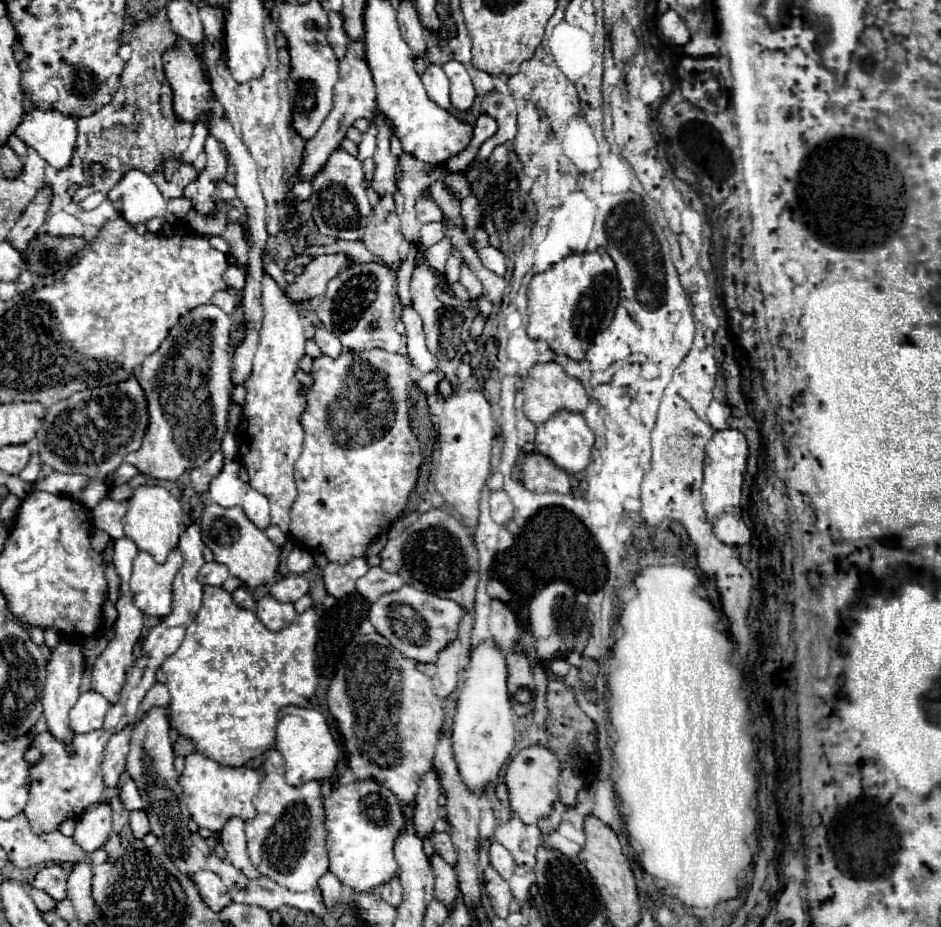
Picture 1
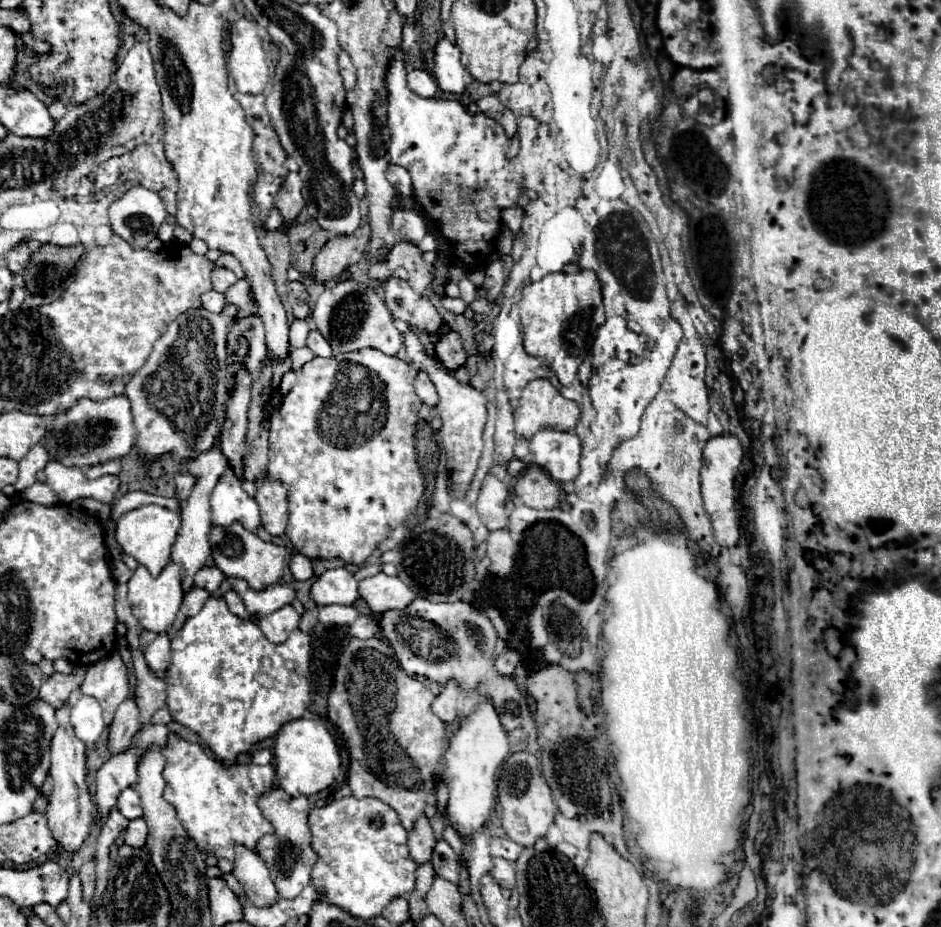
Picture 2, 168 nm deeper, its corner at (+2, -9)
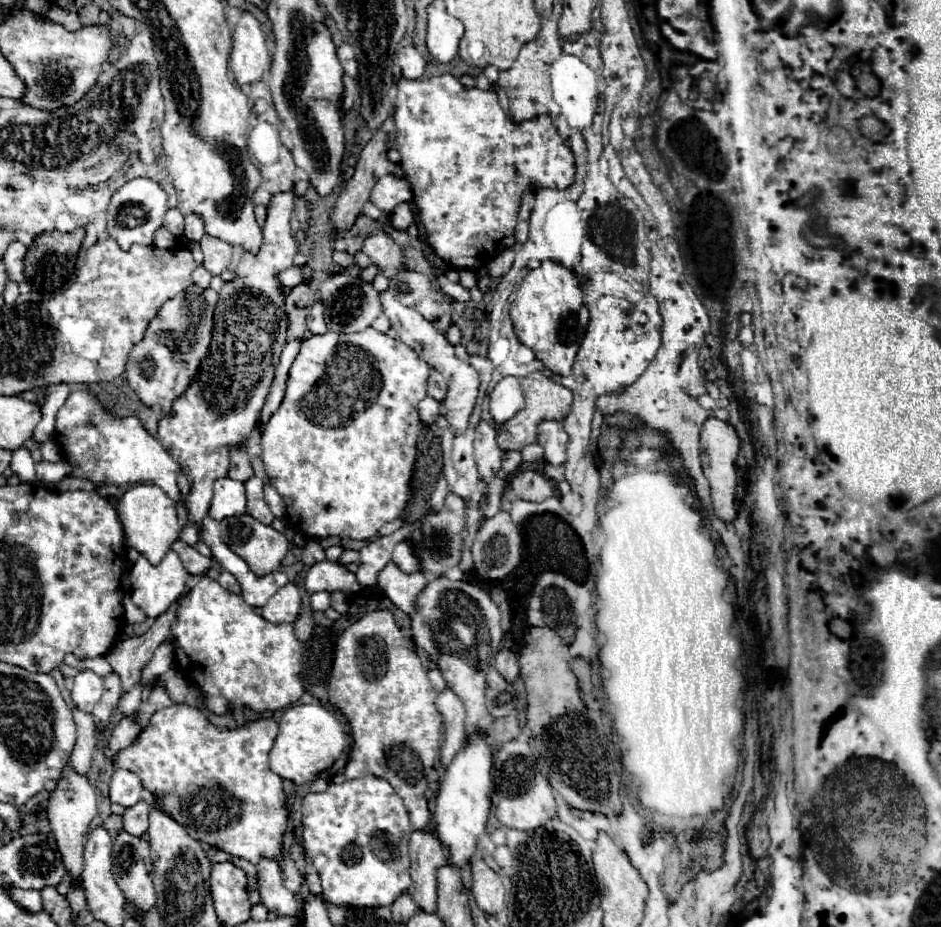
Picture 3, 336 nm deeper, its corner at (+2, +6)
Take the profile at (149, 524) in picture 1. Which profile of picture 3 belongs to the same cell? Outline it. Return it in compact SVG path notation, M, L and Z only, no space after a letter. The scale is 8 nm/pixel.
M154 483L130 487L118 503L118 517L124 527L126 543L144 555L152 565L158 565L172 543L178 539L180 525L176 517L176 503Z

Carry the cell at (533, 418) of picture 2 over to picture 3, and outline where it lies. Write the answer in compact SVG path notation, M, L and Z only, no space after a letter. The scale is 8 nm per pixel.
M540 371L530 373L528 377L522 379L522 393L524 393L524 399L526 399L526 407L500 427L498 447L500 447L502 451L510 451L510 449L522 451L522 447L534 443L534 441L536 441L536 425L538 425L540 421L546 421L546 419L562 421L562 419L566 417L566 413L570 413L572 401L574 401L570 389L566 389L564 385L554 383L552 379L548 379L548 377L546 377L544 373L540 373Z

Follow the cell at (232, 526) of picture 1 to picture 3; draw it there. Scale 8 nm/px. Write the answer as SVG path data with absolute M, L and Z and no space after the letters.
M248 513L238 515L238 517L222 519L220 521L220 535L222 535L222 541L234 553L238 553L250 565L250 569L254 569L254 573L258 573L260 577L280 569L280 563L282 563L282 559L284 559L284 555L288 551L288 539L284 537L284 533L272 529L270 525L264 525L264 523L256 521Z

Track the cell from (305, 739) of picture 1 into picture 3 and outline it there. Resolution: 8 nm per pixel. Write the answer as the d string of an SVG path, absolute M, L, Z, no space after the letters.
M315 704L292 705L280 719L280 733L270 751L270 769L294 785L304 785L334 765L344 753L344 741L344 729L328 709Z

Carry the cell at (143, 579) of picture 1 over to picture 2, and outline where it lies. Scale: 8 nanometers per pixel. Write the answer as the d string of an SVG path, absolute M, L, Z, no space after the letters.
M170 562L160 576L150 576L150 572L144 568L144 566L138 566L138 570L132 574L130 582L128 582L128 600L130 604L134 606L132 614L136 616L136 620L140 622L142 628L150 630L150 632L158 632L158 634L164 634L174 618L176 618L176 612L182 604L182 586L180 586L180 568Z

